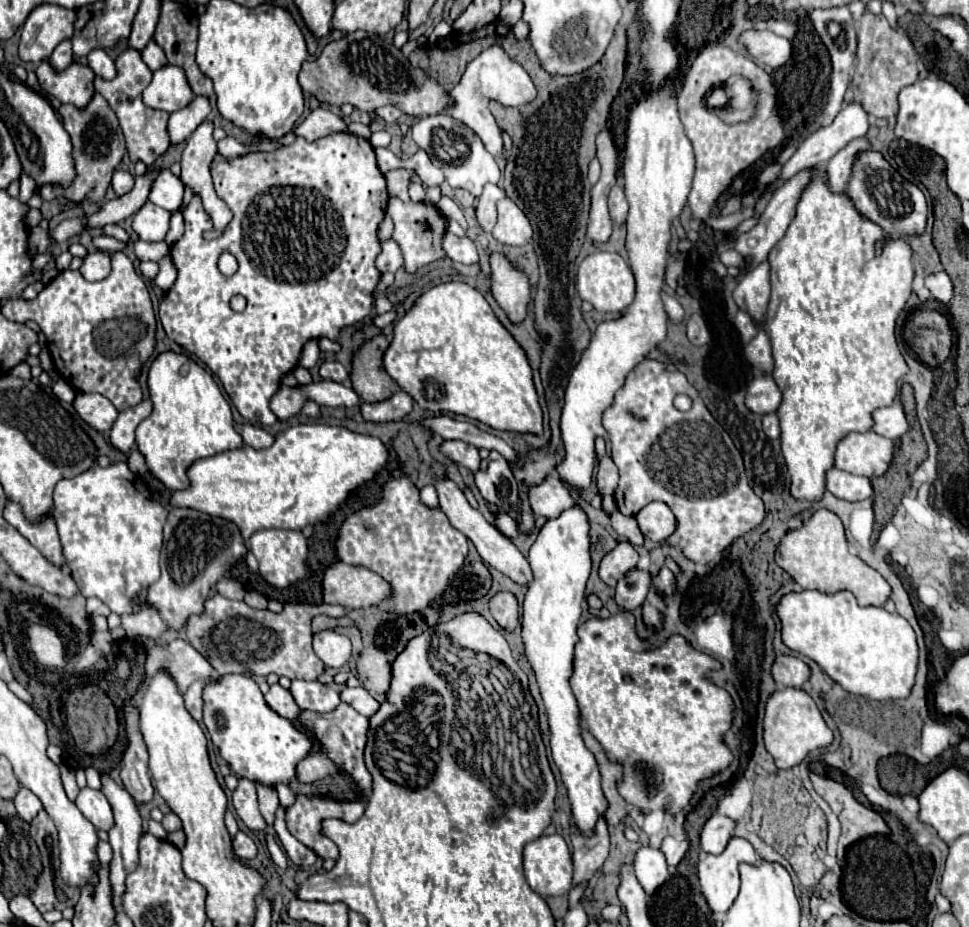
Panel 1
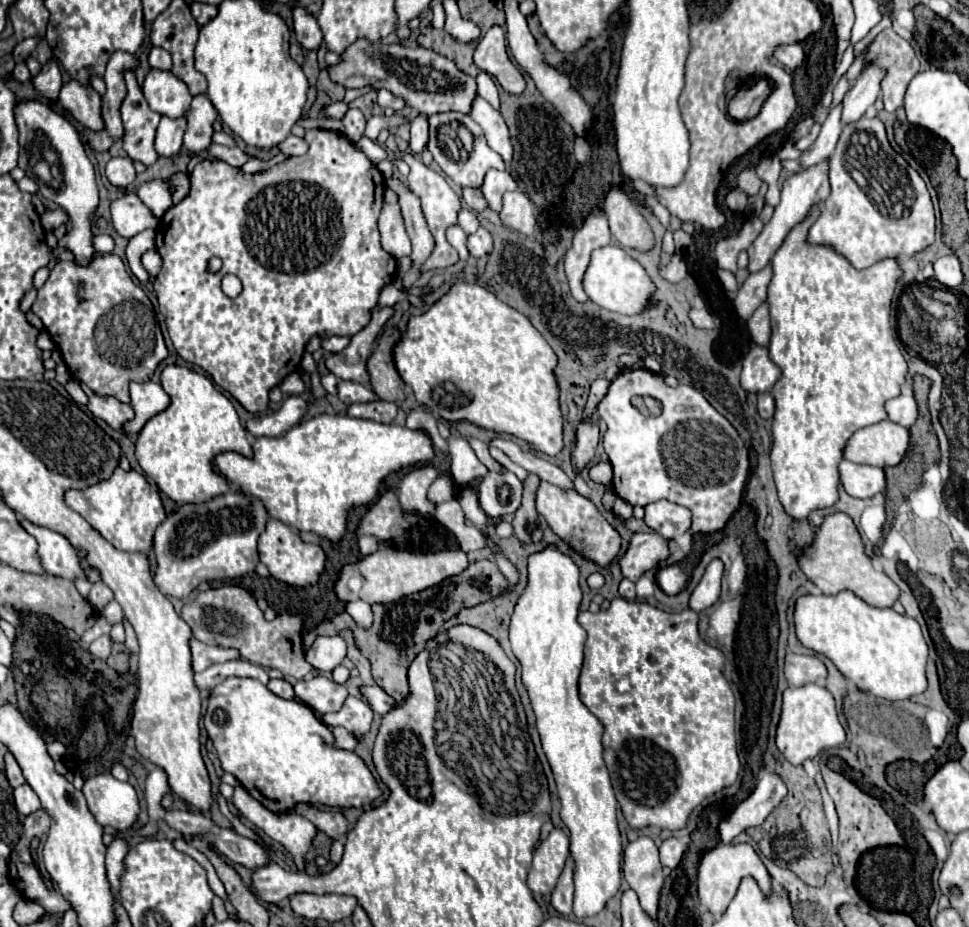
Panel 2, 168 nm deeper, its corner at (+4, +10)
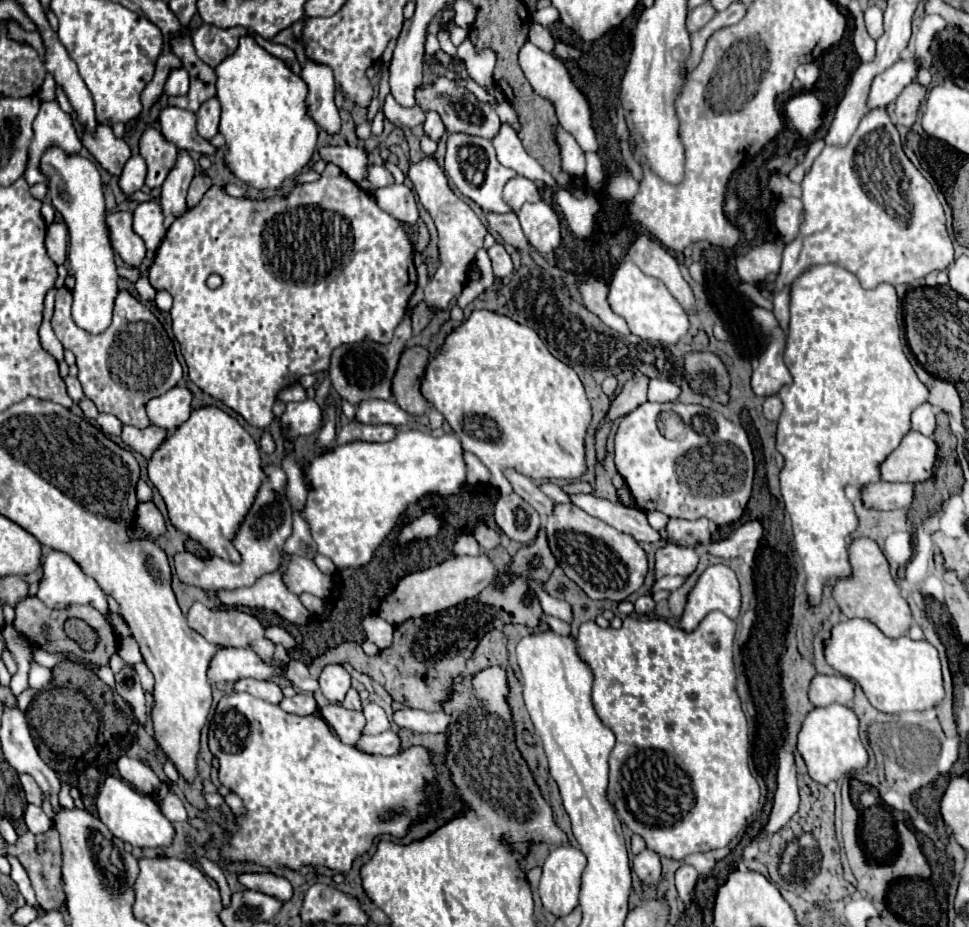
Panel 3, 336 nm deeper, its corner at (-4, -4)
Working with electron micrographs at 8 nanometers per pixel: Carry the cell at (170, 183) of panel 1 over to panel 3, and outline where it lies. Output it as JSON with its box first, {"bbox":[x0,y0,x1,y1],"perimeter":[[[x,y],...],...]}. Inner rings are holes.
{"bbox":[134,202,164,250],"perimeter":[[[142,202],[134,210],[134,232],[140,234],[148,250],[156,250],[164,236],[164,212],[158,202]]]}

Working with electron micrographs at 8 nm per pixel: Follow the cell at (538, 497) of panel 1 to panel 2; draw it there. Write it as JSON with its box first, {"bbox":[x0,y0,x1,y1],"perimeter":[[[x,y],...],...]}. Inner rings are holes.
{"bbox":[536,482,622,568],"perimeter":[[[540,482],[538,494],[536,494],[536,508],[538,508],[538,514],[544,516],[544,520],[548,522],[550,530],[562,542],[566,542],[572,550],[576,550],[582,558],[586,558],[602,568],[608,568],[616,560],[620,546],[622,546],[620,534],[592,502],[588,498],[580,496],[576,490],[562,490],[548,482]]]}

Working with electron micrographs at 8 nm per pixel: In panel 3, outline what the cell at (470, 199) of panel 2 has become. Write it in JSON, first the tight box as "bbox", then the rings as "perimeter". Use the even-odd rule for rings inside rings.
{"bbox":[486,212,528,252],"perimeter":[[[488,212],[486,214],[486,220],[488,220],[488,226],[502,236],[504,242],[512,244],[514,248],[522,248],[524,252],[528,252],[526,238],[522,234],[522,228],[520,228],[520,222],[518,222],[516,214],[496,214],[496,212]]]}

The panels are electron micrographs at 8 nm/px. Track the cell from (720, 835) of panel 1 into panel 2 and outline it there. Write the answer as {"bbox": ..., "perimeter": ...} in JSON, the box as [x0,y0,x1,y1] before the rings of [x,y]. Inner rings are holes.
{"bbox":[718,770,788,844],"perimeter":[[[761,770],[750,798],[738,804],[738,808],[726,820],[720,822],[718,834],[722,842],[730,844],[732,838],[742,834],[744,830],[760,826],[768,818],[768,814],[776,806],[780,806],[780,802],[784,802],[786,794],[788,794],[788,788],[776,772]]]}

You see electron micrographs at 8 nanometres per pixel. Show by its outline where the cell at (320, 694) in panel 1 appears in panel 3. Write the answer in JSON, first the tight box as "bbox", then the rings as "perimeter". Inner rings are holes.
{"bbox":[318,704,364,744],"perimeter":[[[328,704],[318,708],[318,714],[330,724],[344,744],[354,744],[364,728],[364,714],[358,710],[346,710],[342,704]]]}

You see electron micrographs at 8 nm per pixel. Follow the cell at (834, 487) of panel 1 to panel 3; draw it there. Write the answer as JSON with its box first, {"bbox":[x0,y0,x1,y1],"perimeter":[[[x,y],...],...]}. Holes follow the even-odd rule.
{"bbox":[860,482,912,510],"perimeter":[[[870,482],[860,488],[860,496],[866,508],[870,510],[896,510],[908,508],[912,502],[912,484],[900,482]]]}

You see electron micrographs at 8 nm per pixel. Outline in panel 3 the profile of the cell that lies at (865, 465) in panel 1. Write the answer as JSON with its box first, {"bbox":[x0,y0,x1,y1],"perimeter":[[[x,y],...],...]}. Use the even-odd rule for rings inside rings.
{"bbox":[880,432,936,482],"perimeter":[[[908,432],[900,446],[880,464],[880,478],[886,482],[922,482],[932,478],[936,444],[920,432]]]}

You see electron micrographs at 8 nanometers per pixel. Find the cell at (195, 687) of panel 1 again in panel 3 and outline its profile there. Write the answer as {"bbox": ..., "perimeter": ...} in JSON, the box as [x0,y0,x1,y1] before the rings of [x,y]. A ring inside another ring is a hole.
{"bbox":[234,678,284,704],"perimeter":[[[242,678],[234,682],[234,692],[248,692],[256,698],[262,698],[266,702],[278,704],[284,696],[282,690],[272,680],[254,680],[254,678]]]}

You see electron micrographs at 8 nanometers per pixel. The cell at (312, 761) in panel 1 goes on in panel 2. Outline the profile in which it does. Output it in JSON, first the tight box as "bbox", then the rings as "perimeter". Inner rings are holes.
{"bbox":[332,728,358,750],"perimeter":[[[332,728],[332,732],[334,732],[334,738],[336,738],[336,746],[338,748],[354,750],[358,746],[358,738],[352,732],[348,732],[344,728]]]}

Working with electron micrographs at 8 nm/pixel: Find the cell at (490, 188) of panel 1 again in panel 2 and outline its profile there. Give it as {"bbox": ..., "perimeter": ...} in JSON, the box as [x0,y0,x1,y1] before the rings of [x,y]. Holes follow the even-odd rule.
{"bbox":[482,170,518,212],"perimeter":[[[488,170],[484,186],[482,186],[482,194],[490,202],[490,208],[500,212],[502,210],[504,192],[516,190],[516,188],[518,188],[516,180],[512,178],[512,174],[508,170]]]}

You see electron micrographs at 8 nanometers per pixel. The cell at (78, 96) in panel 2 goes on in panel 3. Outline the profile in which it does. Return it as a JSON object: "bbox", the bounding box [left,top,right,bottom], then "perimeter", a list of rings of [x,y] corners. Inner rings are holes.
{"bbox":[80,124,132,176],"perimeter":[[[96,124],[94,134],[88,130],[82,130],[80,140],[86,146],[86,150],[100,162],[100,166],[114,176],[120,176],[124,164],[132,156],[128,144],[116,138],[108,124]]]}

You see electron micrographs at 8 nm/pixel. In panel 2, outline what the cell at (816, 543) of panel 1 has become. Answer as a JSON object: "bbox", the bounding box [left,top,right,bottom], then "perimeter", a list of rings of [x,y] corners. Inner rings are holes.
{"bbox":[800,512,900,608],"perimeter":[[[842,512],[824,518],[818,534],[814,536],[812,546],[800,558],[800,568],[824,594],[838,594],[850,590],[874,608],[892,608],[900,596],[898,586],[884,572],[874,570],[870,558],[864,552],[860,532],[856,530],[852,518]]]}

